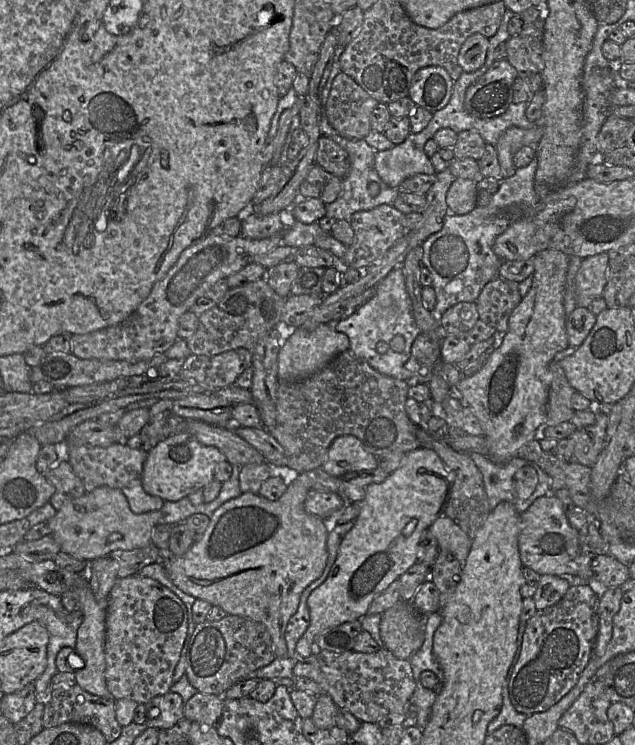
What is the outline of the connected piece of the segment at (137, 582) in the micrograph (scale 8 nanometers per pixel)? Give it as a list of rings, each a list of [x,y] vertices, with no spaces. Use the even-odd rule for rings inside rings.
[[[139,573],[117,578],[107,601],[104,643],[107,688],[114,700],[127,698],[145,705],[152,698],[170,692],[173,673],[186,639],[186,608],[167,587],[157,580],[141,576]]]

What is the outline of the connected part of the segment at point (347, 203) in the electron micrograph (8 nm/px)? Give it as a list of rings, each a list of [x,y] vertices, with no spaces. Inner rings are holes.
[[[338,44],[336,46],[332,69],[329,74],[328,80],[321,93],[321,104],[320,104],[320,132],[321,136],[327,136],[340,145],[349,156],[350,160],[350,170],[347,176],[342,180],[342,189],[339,193],[337,199],[331,204],[326,205],[326,214],[325,216],[332,217],[339,220],[349,221],[351,216],[359,211],[369,211],[380,205],[388,204],[393,205],[395,199],[399,194],[399,188],[392,188],[385,184],[379,177],[377,171],[375,170],[374,161],[376,150],[369,146],[369,144],[364,140],[353,140],[341,136],[329,123],[328,117],[326,114],[326,104],[332,88],[333,81],[335,77],[340,73],[340,57],[346,46]],[[376,182],[380,186],[380,192],[377,196],[372,197],[369,194],[369,183]]]

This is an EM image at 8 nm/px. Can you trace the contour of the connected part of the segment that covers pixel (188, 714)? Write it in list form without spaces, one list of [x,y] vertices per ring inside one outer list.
[[[197,692],[184,703],[184,719],[217,727],[222,718],[223,704],[223,696]]]

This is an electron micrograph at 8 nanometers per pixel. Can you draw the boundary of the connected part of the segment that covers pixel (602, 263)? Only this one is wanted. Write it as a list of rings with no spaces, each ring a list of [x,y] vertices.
[[[606,252],[582,259],[575,278],[578,306],[588,308],[594,299],[603,296],[607,283],[608,259]]]

